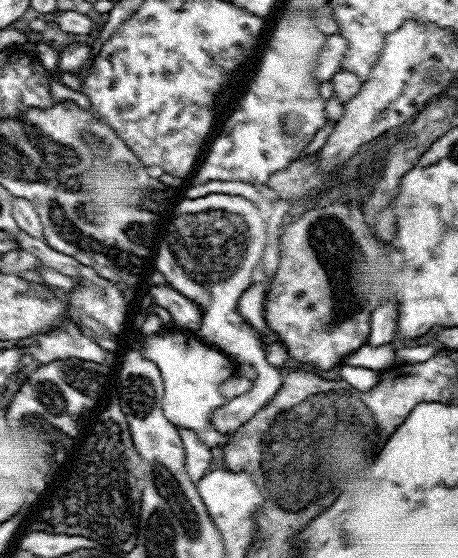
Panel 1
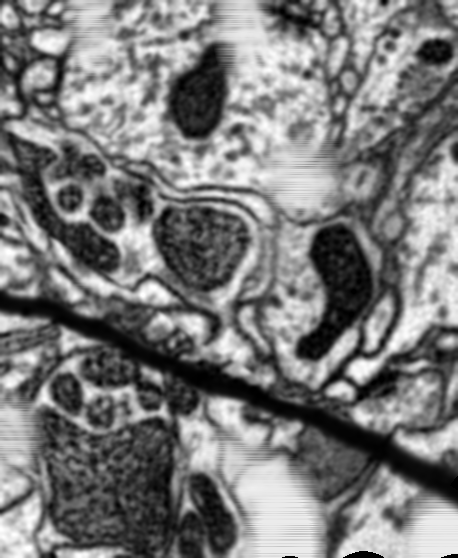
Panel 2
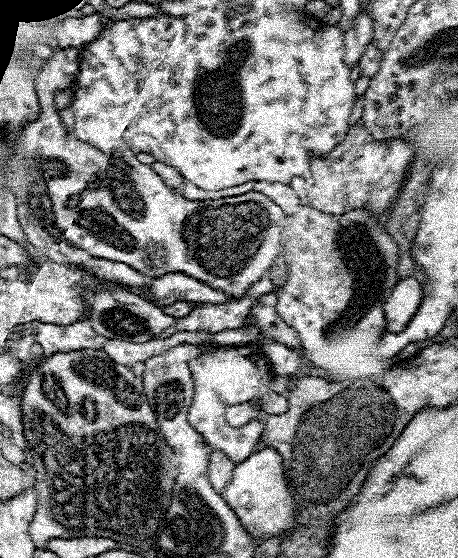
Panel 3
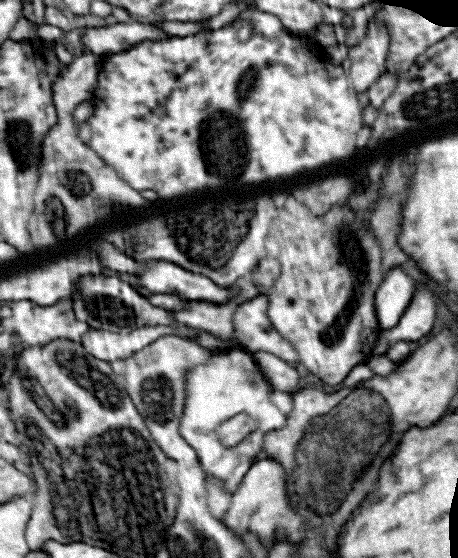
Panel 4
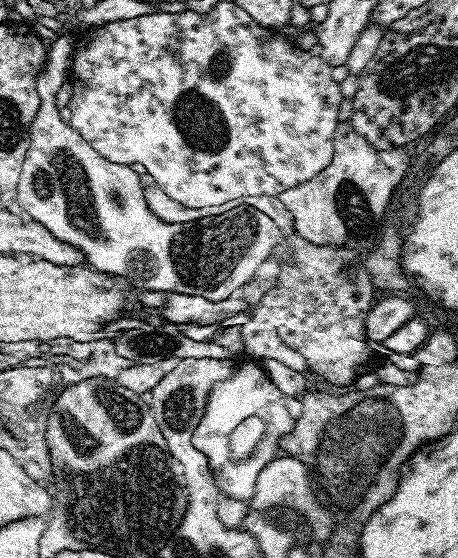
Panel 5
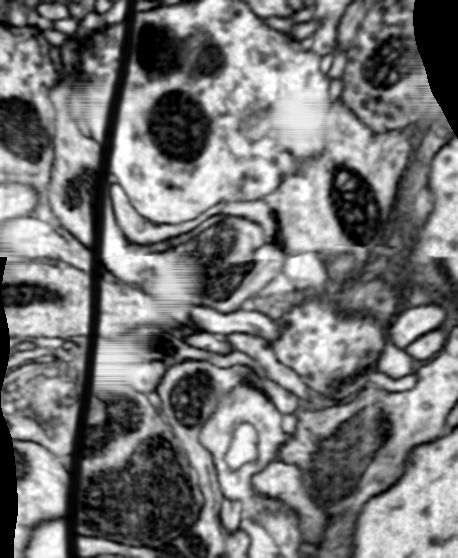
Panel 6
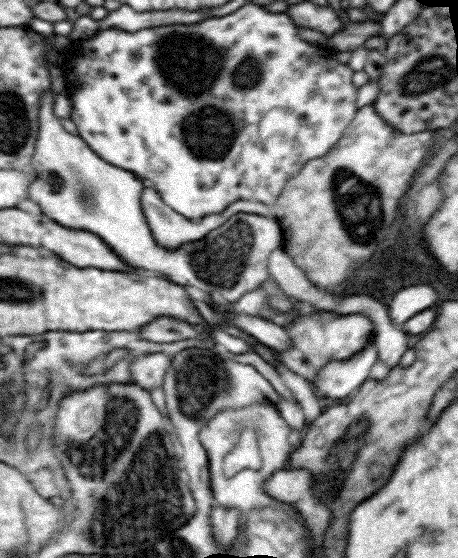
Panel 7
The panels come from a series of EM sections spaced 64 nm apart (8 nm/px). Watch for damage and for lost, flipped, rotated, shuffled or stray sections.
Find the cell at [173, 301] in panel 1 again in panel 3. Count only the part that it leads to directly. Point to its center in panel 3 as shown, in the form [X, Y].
[214, 319]

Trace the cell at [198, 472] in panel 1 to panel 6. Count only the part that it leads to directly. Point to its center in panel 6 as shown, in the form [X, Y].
[231, 514]

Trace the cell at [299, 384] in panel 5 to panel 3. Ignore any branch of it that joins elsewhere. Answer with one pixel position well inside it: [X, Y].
[286, 363]

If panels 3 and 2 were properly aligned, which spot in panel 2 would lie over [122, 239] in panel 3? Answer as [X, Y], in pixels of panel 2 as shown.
[102, 249]

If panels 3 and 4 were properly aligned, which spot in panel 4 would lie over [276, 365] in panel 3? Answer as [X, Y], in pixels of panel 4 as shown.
[271, 374]

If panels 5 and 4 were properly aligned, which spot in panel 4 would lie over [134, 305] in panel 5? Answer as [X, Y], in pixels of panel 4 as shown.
[128, 274]

